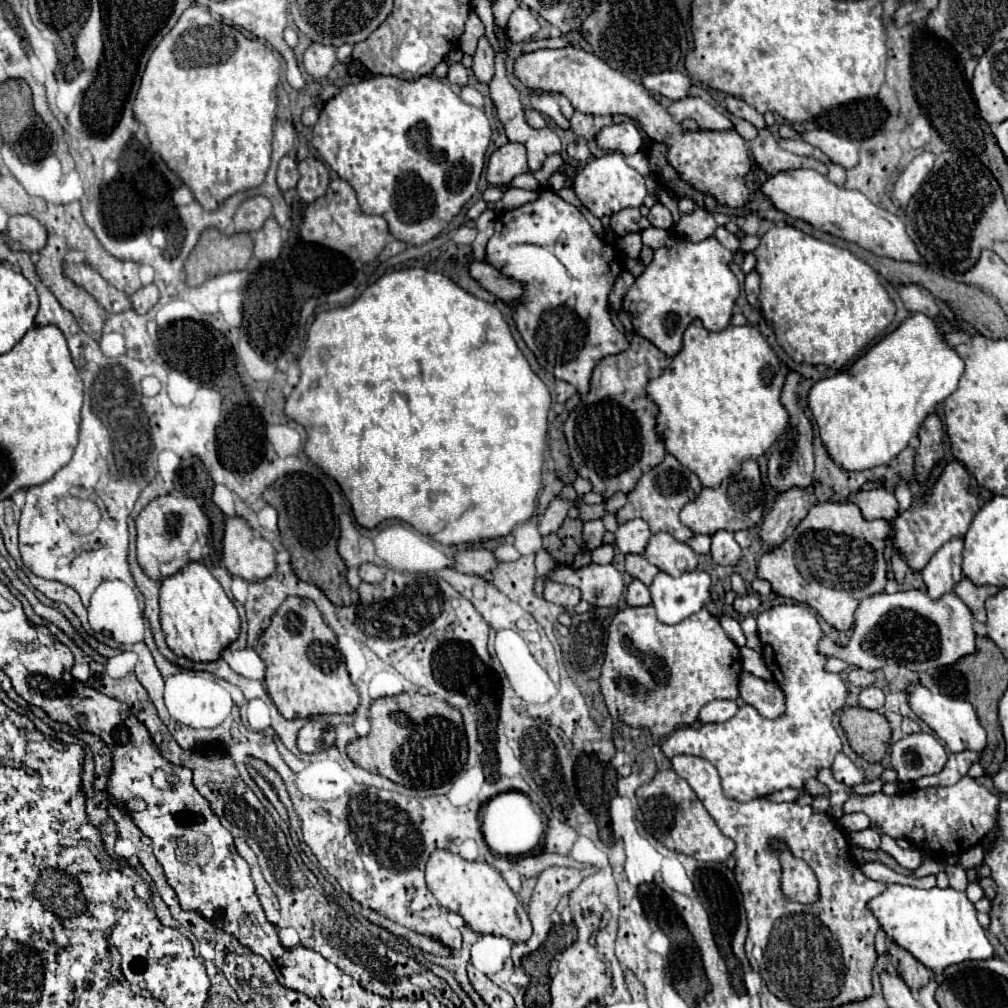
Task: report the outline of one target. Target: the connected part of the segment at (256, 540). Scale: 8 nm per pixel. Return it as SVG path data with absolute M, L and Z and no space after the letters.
M233 517L225 521L223 563L233 577L249 583L265 581L275 571L275 549L255 535L241 517Z

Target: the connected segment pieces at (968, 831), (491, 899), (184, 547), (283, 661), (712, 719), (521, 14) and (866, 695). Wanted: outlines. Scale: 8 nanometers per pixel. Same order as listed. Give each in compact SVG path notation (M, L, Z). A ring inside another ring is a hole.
M965 775L951 787L927 787L927 789L909 789L899 791L895 795L885 793L871 793L871 795L859 795L849 797L843 805L843 813L861 811L871 819L871 829L877 829L879 835L889 835L893 839L907 839L915 847L921 847L923 851L931 853L931 847L959 847L969 849L975 843L981 843L981 839L995 827L999 817L999 797L991 791L987 791L983 785L979 785L975 779Z
M433 851L427 863L427 885L439 905L459 913L475 933L505 937L513 943L523 943L533 933L525 905L509 889L501 873L487 863L469 863L451 851Z
M165 495L153 499L141 515L137 525L137 561L149 579L161 583L163 579L179 573L191 561L201 561L201 549L207 543L209 519L193 497Z
M297 597L285 599L273 615L271 625L259 637L255 651L267 667L265 689L285 719L345 715L357 711L359 693L351 683L345 659L337 649L337 637L323 623L313 601Z
M711 701L701 709L699 721L701 723L723 723L723 721L729 721L737 713L737 709L739 707L735 701Z
M519 7L511 13L509 23L507 23L507 35L509 35L511 43L525 43L537 31L539 31L539 23L537 23L535 15L529 9Z
M867 687L859 695L859 707L873 709L873 711L881 711L883 709L883 703L885 703L885 695L877 687Z

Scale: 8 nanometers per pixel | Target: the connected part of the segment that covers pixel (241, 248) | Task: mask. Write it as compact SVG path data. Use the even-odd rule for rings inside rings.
M205 229L193 253L185 261L185 283L199 287L219 273L243 271L253 255L253 239L245 233L225 237L217 229Z

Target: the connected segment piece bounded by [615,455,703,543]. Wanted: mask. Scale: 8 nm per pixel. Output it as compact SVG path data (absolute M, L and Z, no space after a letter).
M665 455L665 459L653 467L651 471L647 471L639 481L637 481L637 487L627 495L627 503L625 507L621 507L615 515L617 515L617 523L623 525L631 519L643 519L651 533L661 533L661 531L667 531L667 533L673 533L677 537L677 541L685 543L689 541L695 533L681 525L679 521L679 511L683 509L685 503L693 501L699 493L701 493L703 485L699 483L697 475L691 473L687 467L679 465L677 459L673 455Z

